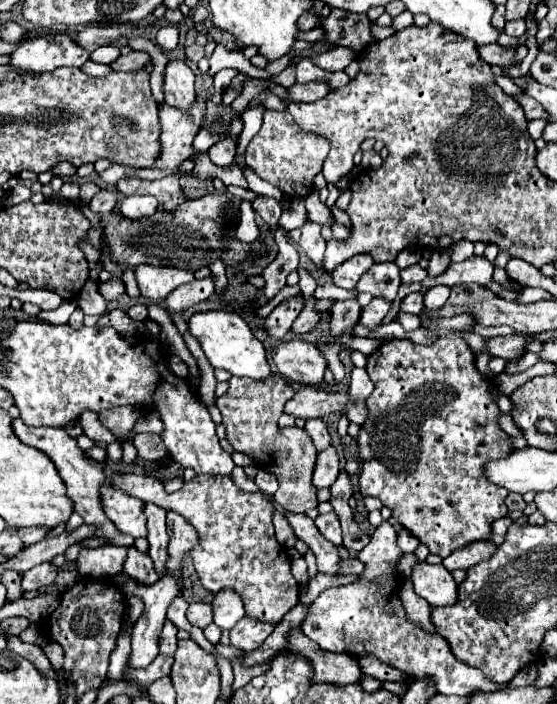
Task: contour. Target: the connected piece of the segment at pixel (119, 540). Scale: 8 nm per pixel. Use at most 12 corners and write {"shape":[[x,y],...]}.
{"shape":[[13,421],[15,435],[51,457],[75,511],[109,545],[133,545],[101,503],[105,475],[55,427]]}

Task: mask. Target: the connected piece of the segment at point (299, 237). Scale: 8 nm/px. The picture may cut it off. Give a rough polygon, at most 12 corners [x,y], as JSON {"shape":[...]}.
{"shape":[[307,225],[289,237],[321,269],[325,239],[321,227]]}

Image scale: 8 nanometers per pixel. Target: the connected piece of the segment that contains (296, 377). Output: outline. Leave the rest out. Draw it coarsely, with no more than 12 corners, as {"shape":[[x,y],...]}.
{"shape":[[281,343],[273,361],[285,379],[321,385],[327,359],[313,343]]}

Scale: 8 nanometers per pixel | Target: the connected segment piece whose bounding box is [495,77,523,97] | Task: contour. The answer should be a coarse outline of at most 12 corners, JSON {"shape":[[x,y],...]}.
{"shape":[[495,77],[497,85],[509,95],[521,95],[523,89],[507,77]]}

